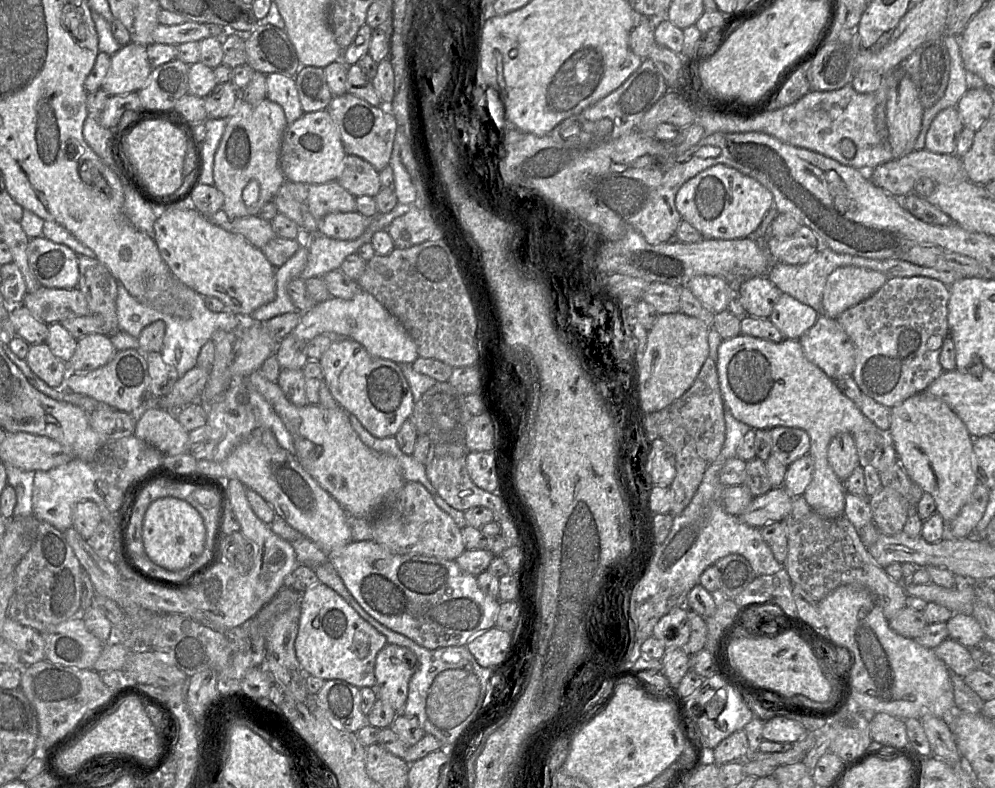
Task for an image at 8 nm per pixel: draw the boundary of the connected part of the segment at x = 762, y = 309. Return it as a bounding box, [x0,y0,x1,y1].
[737,276,783,318]

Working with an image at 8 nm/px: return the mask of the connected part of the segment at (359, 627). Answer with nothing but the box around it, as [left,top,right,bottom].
[294,582,387,688]

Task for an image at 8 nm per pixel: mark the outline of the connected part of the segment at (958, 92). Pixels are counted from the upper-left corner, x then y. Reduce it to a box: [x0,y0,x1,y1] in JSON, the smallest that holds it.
[914,33,970,151]

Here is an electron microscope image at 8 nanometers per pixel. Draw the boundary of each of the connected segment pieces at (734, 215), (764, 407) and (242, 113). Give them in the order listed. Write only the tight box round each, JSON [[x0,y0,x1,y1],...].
[[675,164,772,239],[717,334,880,518],[214,98,288,219]]

